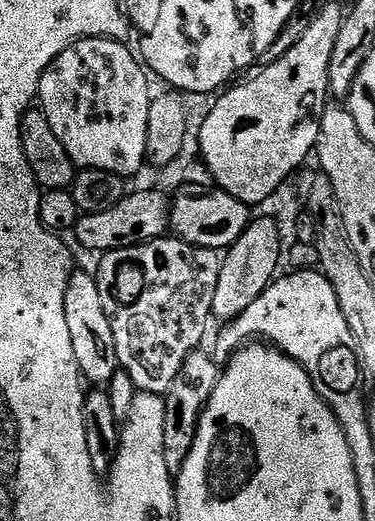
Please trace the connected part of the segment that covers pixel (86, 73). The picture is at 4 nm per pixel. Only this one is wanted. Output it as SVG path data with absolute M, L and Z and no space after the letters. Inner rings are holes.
M79 39L64 49L64 53L60 53L60 57L56 57L53 65L42 75L37 102L48 117L48 125L52 125L52 133L56 133L56 141L64 145L75 168L129 177L147 162L148 109L152 92L146 80L147 68L126 45L117 39Z

